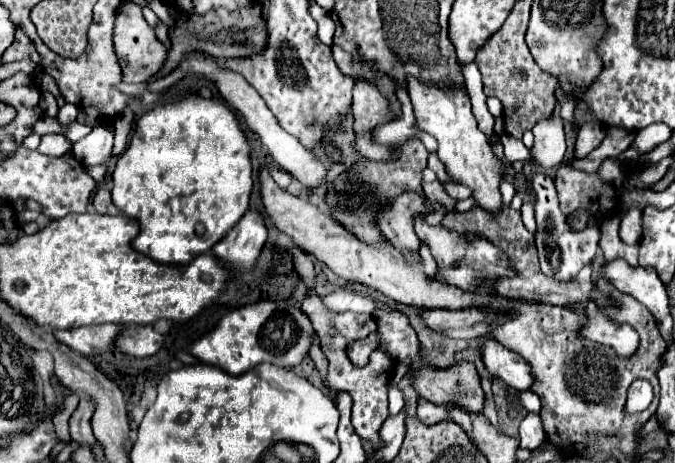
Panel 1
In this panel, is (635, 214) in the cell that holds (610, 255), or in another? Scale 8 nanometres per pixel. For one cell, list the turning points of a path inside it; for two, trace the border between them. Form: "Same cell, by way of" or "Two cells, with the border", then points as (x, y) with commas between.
Two cells, with the border (620, 218), (619, 235), (621, 236), (623, 243), (626, 243), (630, 246), (638, 246)

